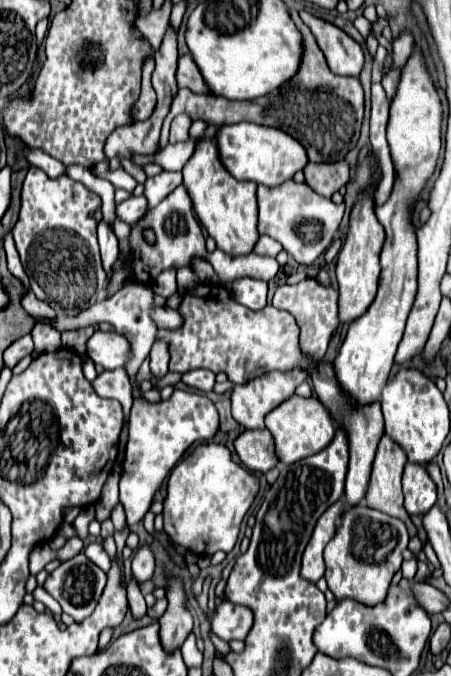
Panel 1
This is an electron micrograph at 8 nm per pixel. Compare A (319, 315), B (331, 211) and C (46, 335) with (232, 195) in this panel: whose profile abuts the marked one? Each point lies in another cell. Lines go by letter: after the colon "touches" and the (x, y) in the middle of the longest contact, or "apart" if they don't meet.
A: apart
B: touches (257, 211)
C: apart

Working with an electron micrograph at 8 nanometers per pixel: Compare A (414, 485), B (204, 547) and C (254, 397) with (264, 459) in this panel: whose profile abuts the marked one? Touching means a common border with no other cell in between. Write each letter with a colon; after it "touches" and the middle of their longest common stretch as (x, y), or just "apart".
A: apart
B: touches (249, 469)
C: touches (254, 429)

